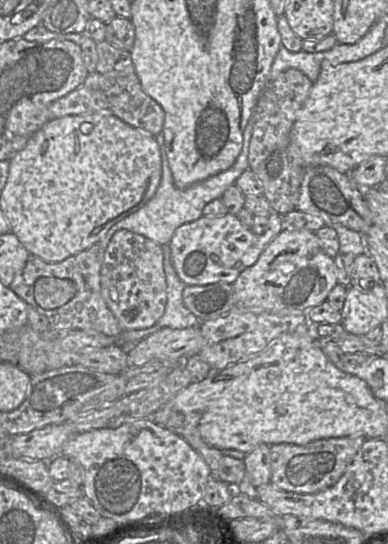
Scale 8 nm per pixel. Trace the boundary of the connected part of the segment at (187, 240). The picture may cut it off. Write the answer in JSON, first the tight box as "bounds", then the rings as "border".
{"bounds":[169,212,283,285],"border":[[[272,212],[266,230],[256,234],[230,213],[222,216],[205,217],[181,225],[174,233],[169,246],[173,265],[178,277],[186,285],[208,285],[218,282],[233,284],[239,274],[252,266],[265,247],[282,230],[283,223],[276,221],[277,212]]]}

